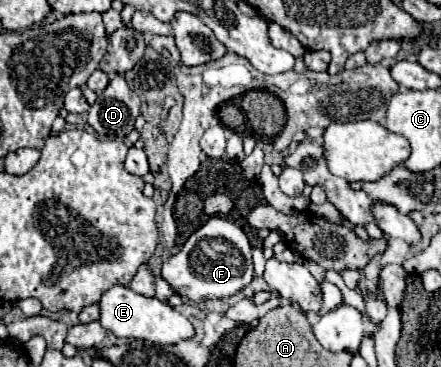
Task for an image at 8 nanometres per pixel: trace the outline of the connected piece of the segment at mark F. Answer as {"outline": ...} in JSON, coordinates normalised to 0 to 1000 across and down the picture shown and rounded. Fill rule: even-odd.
{"outline":[[[490,586],[444,624],[399,695],[367,717],[367,755],[404,804],[417,804],[440,826],[467,815],[517,815],[549,793],[576,755],[562,646],[526,602]]]}

